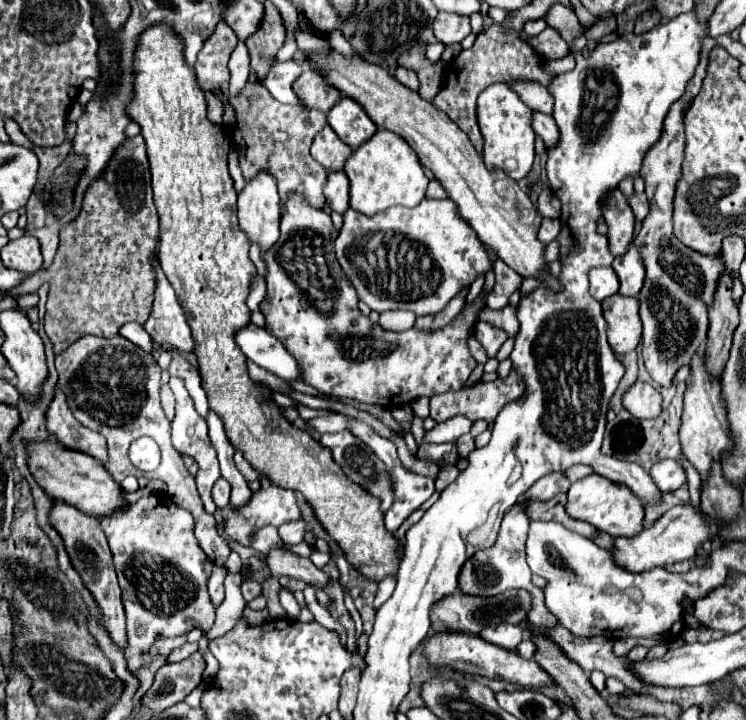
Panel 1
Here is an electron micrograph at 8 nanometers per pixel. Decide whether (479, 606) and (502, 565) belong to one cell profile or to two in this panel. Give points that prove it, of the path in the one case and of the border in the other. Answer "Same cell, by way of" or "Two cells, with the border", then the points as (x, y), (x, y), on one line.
Two cells, with the border (458, 589), (470, 595), (481, 596), (499, 595), (513, 588), (525, 589), (532, 596), (532, 606), (528, 613), (528, 621)

